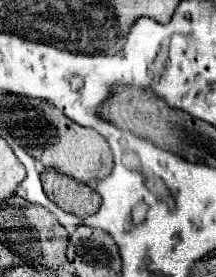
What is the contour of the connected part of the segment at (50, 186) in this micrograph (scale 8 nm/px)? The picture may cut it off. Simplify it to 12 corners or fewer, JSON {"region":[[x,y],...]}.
{"region":[[45,170],[47,198],[69,214],[85,218],[97,212],[95,190]]}

